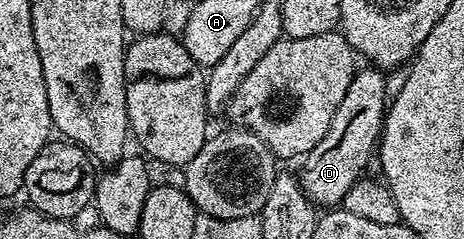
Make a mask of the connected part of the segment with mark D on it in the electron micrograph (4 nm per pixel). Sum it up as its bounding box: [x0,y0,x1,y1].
[298,67,387,206]

